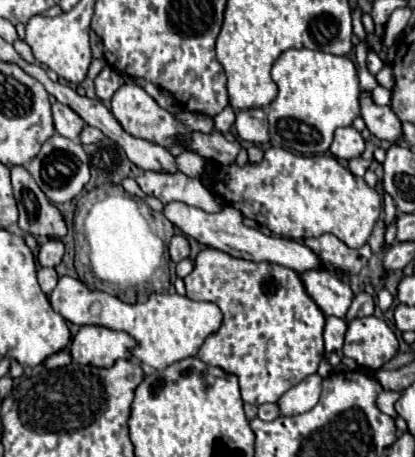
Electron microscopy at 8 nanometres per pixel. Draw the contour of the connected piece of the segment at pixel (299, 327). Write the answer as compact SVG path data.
M204 248L194 258L194 270L184 278L186 296L190 300L206 300L214 302L222 312L222 326L218 332L208 336L196 354L202 362L210 366L218 366L226 372L232 372L240 380L242 400L254 406L264 402L278 402L278 398L290 390L294 384L312 376L318 370L318 364L324 354L324 312L316 306L316 302L308 296L302 278L298 272L284 268L272 262L248 262L242 258L234 258L216 248Z

